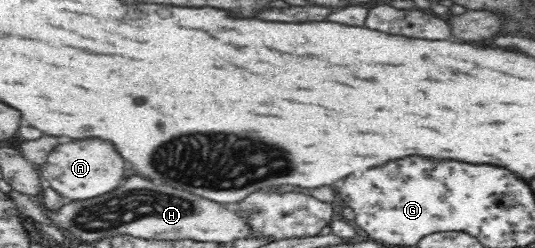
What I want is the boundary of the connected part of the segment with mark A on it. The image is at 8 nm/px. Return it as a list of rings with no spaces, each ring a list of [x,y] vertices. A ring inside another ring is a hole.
[[[80,140],[56,146],[46,161],[40,165],[40,174],[68,202],[84,202],[107,195],[116,190],[124,179],[125,161],[116,156],[112,144],[100,144],[100,140]]]

